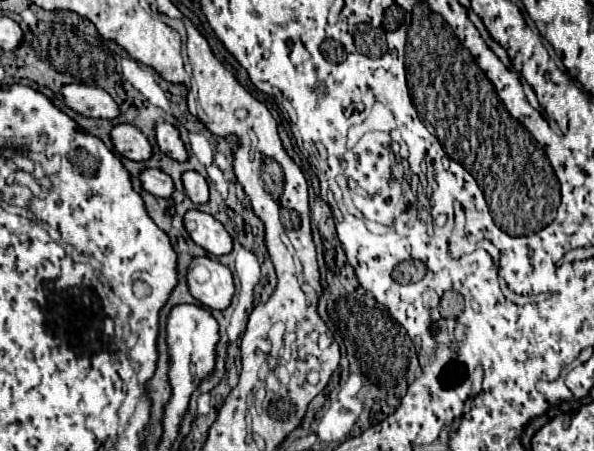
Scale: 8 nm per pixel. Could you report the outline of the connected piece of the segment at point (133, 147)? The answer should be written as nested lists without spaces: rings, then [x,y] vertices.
[[[124,123],[116,125],[110,135],[112,135],[114,149],[118,149],[118,153],[126,159],[148,161],[154,155],[154,149],[152,149],[150,141],[134,125],[124,125]]]

